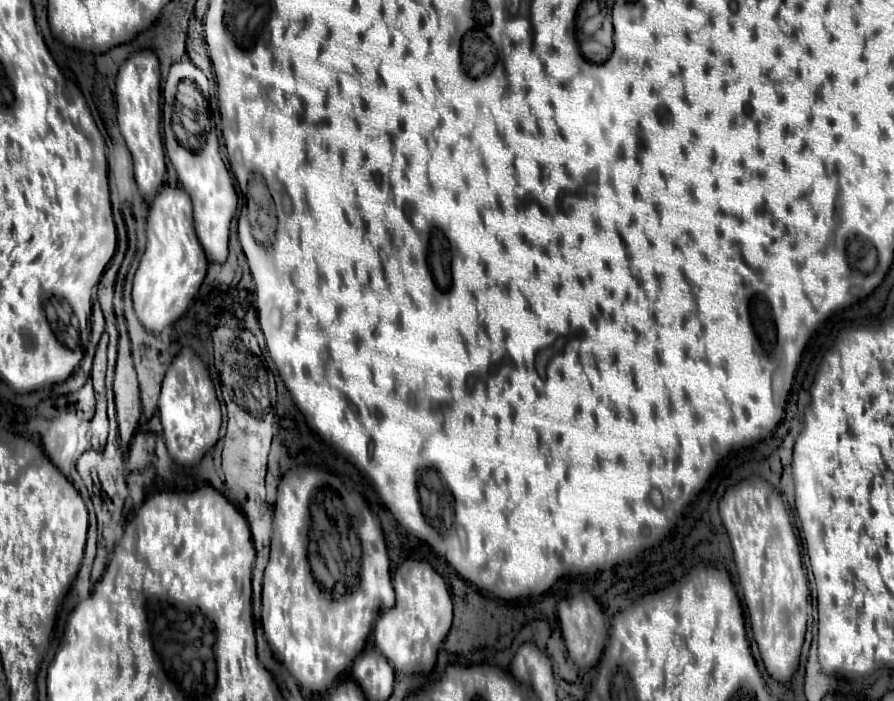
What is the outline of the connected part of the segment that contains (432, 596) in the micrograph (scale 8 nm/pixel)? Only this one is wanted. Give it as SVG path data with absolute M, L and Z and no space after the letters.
M406 559L392 575L396 607L382 613L374 627L374 643L396 671L406 675L430 673L436 667L436 655L452 625L452 599L444 579L426 561Z

